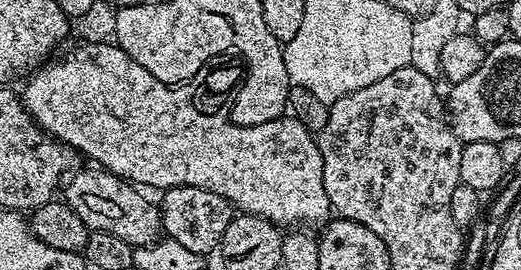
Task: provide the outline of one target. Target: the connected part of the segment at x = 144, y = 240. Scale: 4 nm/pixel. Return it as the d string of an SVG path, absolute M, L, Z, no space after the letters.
M76 170L62 188L62 198L73 209L73 213L77 213L77 217L81 217L81 221L85 221L91 231L113 233L113 237L121 237L121 241L133 249L156 243L163 230L158 206L154 202L150 203L136 184L122 179L112 171L91 170L95 171Z

